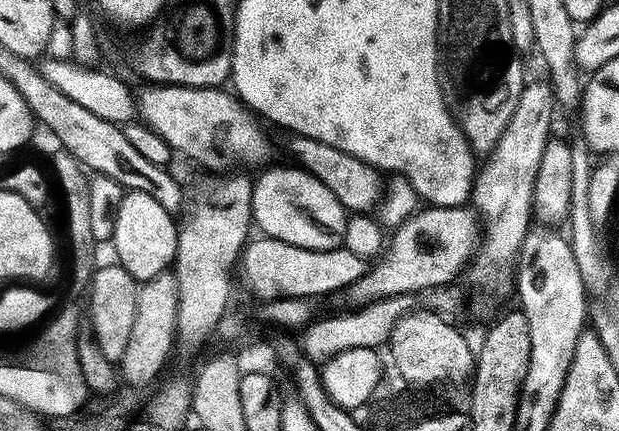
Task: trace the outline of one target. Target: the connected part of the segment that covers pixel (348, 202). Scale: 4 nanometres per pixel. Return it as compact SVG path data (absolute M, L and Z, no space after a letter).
M289 134L287 138L286 149L297 160L295 162L314 178L320 179L332 191L332 195L339 199L347 212L369 212L382 199L386 191L386 177L381 170L320 140L308 139L298 134Z

